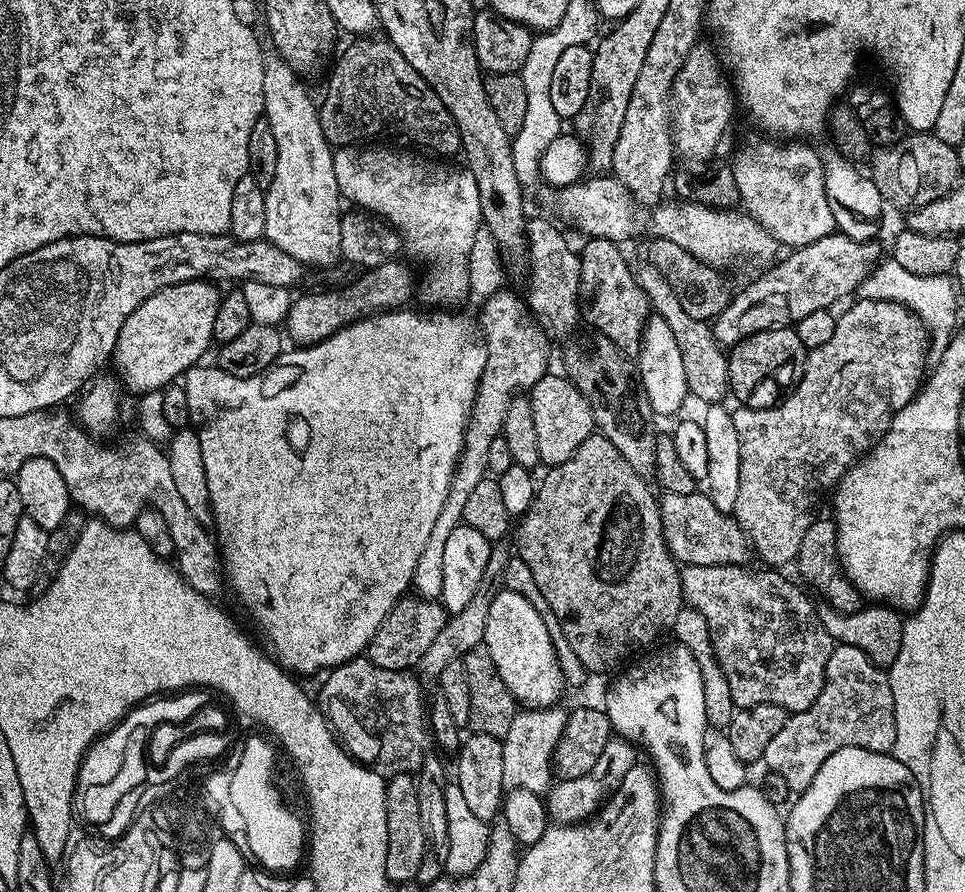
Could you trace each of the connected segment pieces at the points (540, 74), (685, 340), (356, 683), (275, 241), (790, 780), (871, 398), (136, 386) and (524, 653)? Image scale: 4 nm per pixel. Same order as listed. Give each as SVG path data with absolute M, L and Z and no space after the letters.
M553 30L539 33L533 39L530 53L518 73L526 91L526 117L522 122L522 130L512 138L511 145L515 172L521 179L539 177L541 157L552 144L552 140L562 133L563 121L555 113L550 101L550 83L560 55L569 46L568 36L555 34Z
M647 262L641 263L639 269L635 269L634 275L644 295L648 298L651 311L657 316L662 316L666 320L666 325L670 326L671 333L674 334L675 341L681 348L682 361L685 366L686 382L688 391L693 397L695 395L700 400L705 400L705 405L715 405L723 401L723 396L729 395L728 387L728 357L725 349L720 349L716 345L716 340L712 337L712 332L707 323L698 318L690 318L686 310L682 310L682 302L678 298L667 282L658 274L658 270L652 264Z
M367 658L347 660L323 677L318 703L337 740L349 756L372 766L380 759L388 764L396 744L404 748L416 740L416 732L425 731L426 706L420 698L421 681L407 671L383 669Z
M279 58L269 59L264 65L264 81L262 82L262 90L264 91L264 114L263 119L270 122L270 130L274 130L274 138L278 142L278 167L274 169L274 182L270 182L270 186L264 193L266 198L266 230L264 231L264 239L269 240L278 250L285 252L291 260L295 260L297 265L304 266L309 264L312 268L328 268L335 260L341 259L340 254L340 217L342 215L342 197L340 195L340 187L338 186L338 178L334 178L334 162L332 154L333 145L329 144L324 137L324 127L320 124L320 114L318 111L317 101L312 101L308 97L308 92L304 89L305 81L297 76L296 71L285 64Z
M842 644L833 647L830 662L826 662L824 685L814 706L789 715L782 730L778 730L770 746L766 746L766 754L762 760L784 779L785 786L792 791L792 794L799 794L806 790L806 786L810 786L810 782L814 782L814 774L822 770L822 762L826 762L830 754L843 748L865 748L871 752L891 753L895 733L894 694L890 690L887 671L879 668L874 662L870 662L870 658L862 654L862 650L849 644Z
M862 298L844 313L839 313L834 338L830 338L826 346L818 346L807 353L802 365L804 377L792 396L773 408L740 406L732 412L741 465L737 501L731 515L744 532L751 551L772 564L768 566L791 565L795 561L798 546L802 546L802 534L809 526L809 521L804 520L800 500L806 499L808 492L816 487L835 485L852 466L857 454L870 448L887 432L892 424L888 417L888 388L892 388L896 404L905 408L920 391L925 379L920 364L924 364L924 332L920 332L916 316L908 316L904 308L875 304L872 299Z
M188 280L185 284L175 284L169 288L158 290L122 326L116 342L114 361L116 360L116 372L120 380L135 394L143 394L150 391L163 390L169 384L179 381L190 368L197 367L207 350L208 344L213 343L212 331L214 330L214 314L218 314L221 293L216 292L217 285L204 280Z
M507 590L496 593L490 602L490 614L486 614L483 644L490 650L490 658L494 658L494 666L502 682L521 705L533 710L561 703L566 677L552 645L549 621L542 619L522 594Z

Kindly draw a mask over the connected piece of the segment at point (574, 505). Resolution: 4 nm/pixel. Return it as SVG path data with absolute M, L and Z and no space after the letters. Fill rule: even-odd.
M599 434L586 438L566 462L545 472L531 508L517 523L521 524L517 528L515 525L515 555L530 566L534 583L542 590L546 606L550 606L555 627L570 642L570 650L578 654L580 665L589 673L615 673L633 659L635 652L651 649L655 640L675 625L682 607L678 564L664 542L657 497L652 497L648 480L622 458L618 446Z

